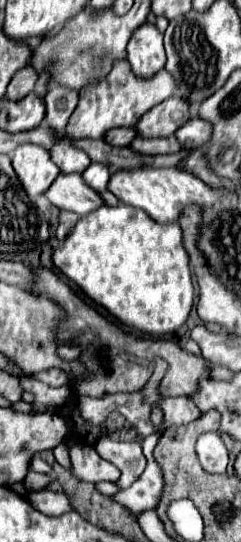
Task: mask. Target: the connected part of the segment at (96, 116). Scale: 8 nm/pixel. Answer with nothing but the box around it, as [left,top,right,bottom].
[65,60,175,140]

